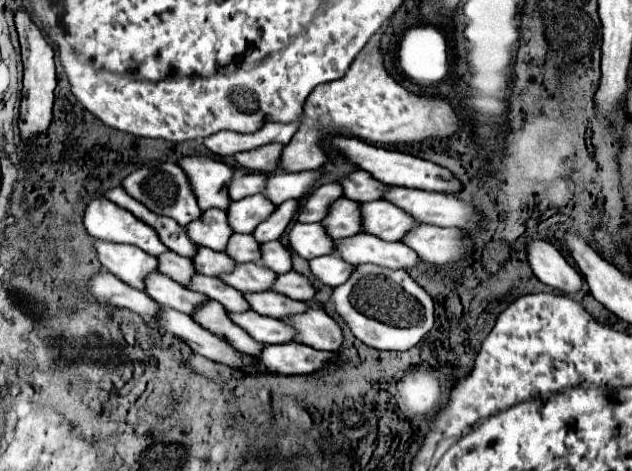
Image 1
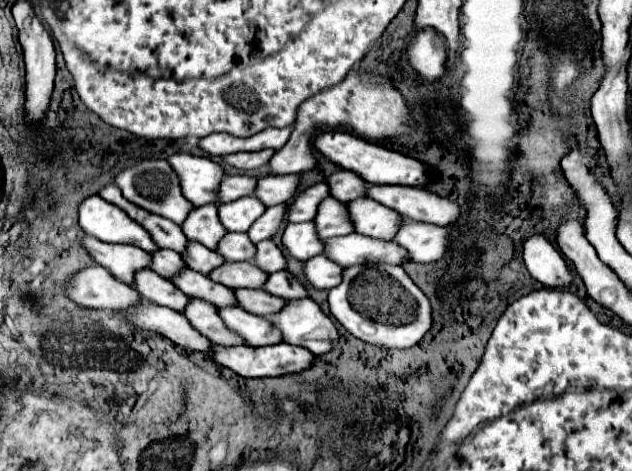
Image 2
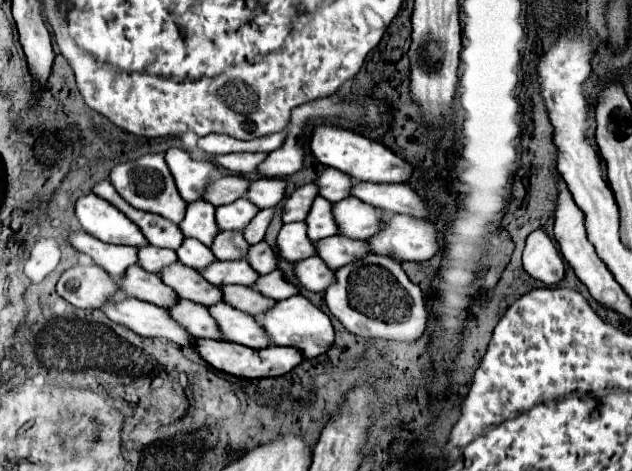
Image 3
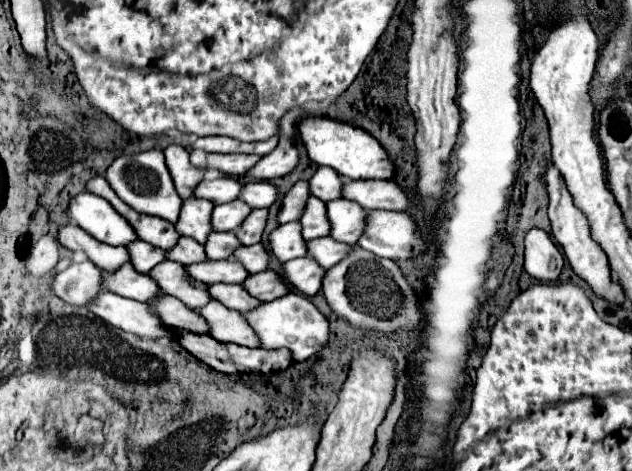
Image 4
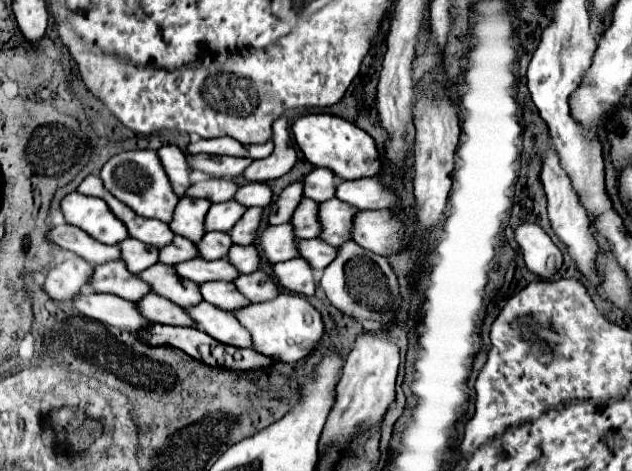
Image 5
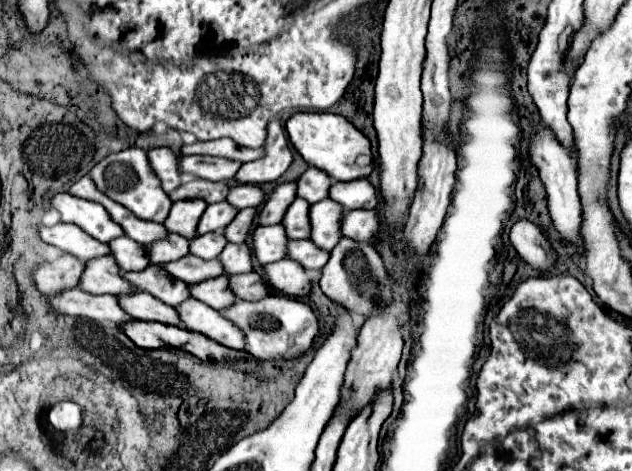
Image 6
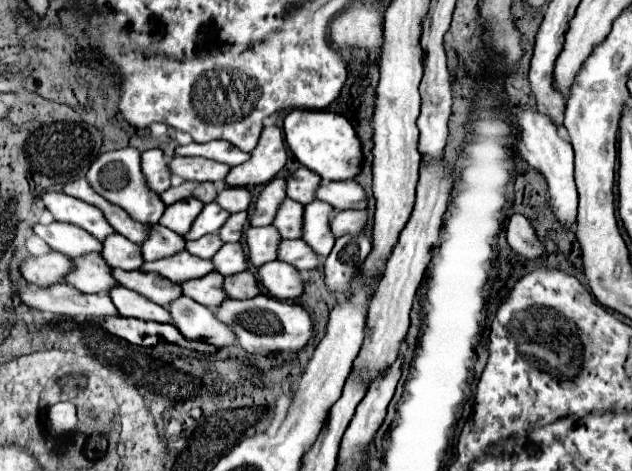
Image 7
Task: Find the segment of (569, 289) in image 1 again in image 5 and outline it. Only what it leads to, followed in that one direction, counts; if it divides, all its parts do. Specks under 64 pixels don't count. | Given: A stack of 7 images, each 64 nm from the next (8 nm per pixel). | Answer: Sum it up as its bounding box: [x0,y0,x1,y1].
[516,224,562,278]

